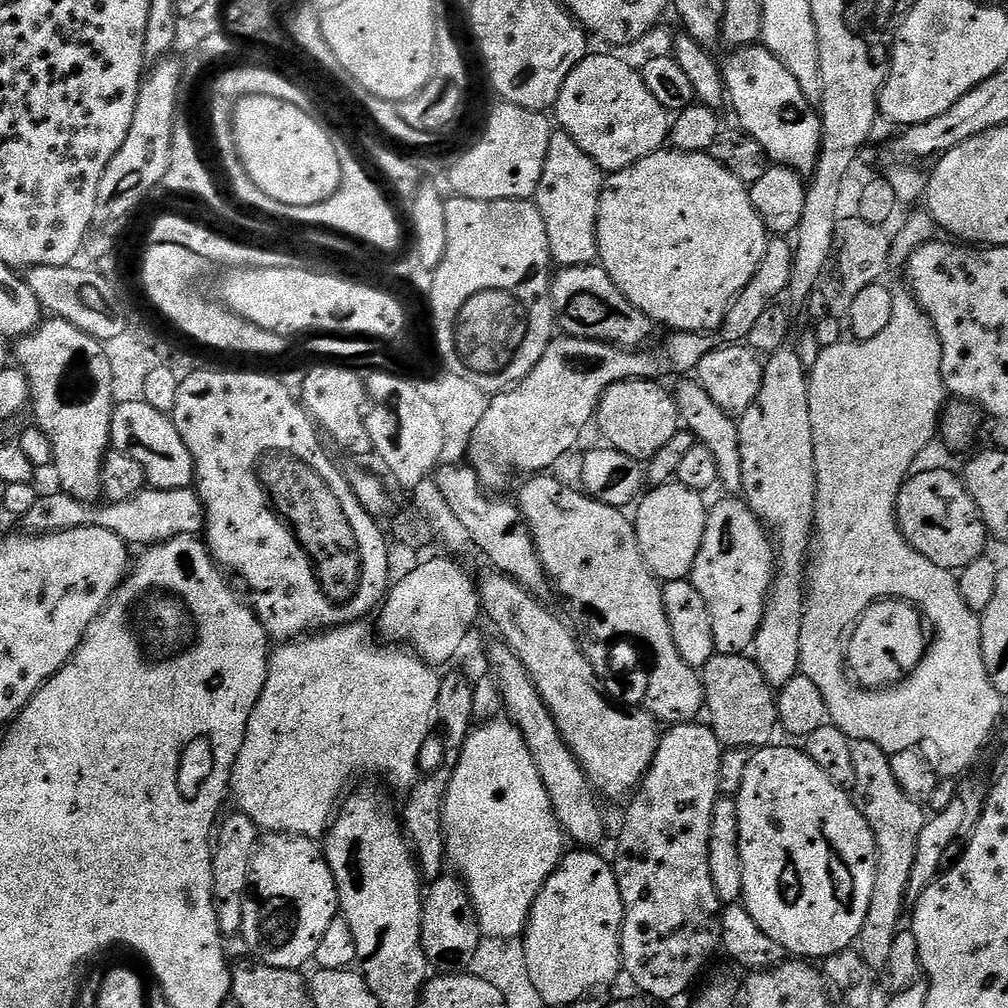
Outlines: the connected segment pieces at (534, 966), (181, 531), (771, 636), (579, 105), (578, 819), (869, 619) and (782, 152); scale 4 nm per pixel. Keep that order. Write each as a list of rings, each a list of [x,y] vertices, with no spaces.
[[[576,850],[580,852],[569,851],[567,855],[561,859],[560,864],[550,874],[550,878],[544,883],[544,886],[538,898],[532,907],[532,913],[528,916],[528,926],[524,930],[522,941],[526,954],[526,967],[530,972],[530,982],[534,984],[538,994],[541,995],[543,1003],[550,1006],[550,1004],[564,1004],[570,1006],[575,1000],[585,999],[595,988],[600,988],[603,984],[608,984],[616,975],[621,975],[622,961],[620,958],[620,927],[624,924],[624,903],[622,902],[622,894],[620,887],[616,881],[616,870],[611,863],[608,864],[602,857],[596,853],[596,850]]]
[[[151,486],[143,488],[137,496],[126,502],[113,504],[97,502],[87,504],[78,498],[53,490],[49,496],[41,495],[34,502],[30,514],[22,517],[27,531],[32,534],[61,532],[71,528],[105,528],[110,534],[118,534],[129,546],[165,544],[175,536],[194,536],[204,531],[204,503],[195,487],[178,490],[162,490]]]
[[[785,346],[771,353],[763,361],[764,377],[762,378],[762,390],[758,392],[758,398],[739,417],[740,445],[742,446],[742,496],[748,508],[764,523],[765,528],[778,541],[775,545],[776,562],[775,576],[772,582],[772,591],[768,594],[768,602],[764,606],[762,622],[758,626],[758,634],[752,640],[750,655],[756,661],[758,670],[762,670],[762,678],[766,678],[768,685],[774,690],[786,686],[800,672],[800,643],[802,642],[802,618],[804,617],[804,605],[806,603],[806,570],[804,574],[804,563],[809,563],[808,543],[813,543],[814,529],[816,526],[816,471],[814,470],[814,434],[810,430],[810,402],[808,401],[808,374],[809,369],[802,366],[802,358],[796,352],[795,347]]]
[[[589,54],[570,70],[556,99],[554,120],[605,174],[661,151],[670,136],[670,114],[646,90],[643,75],[610,54]]]
[[[497,642],[493,648],[491,646],[490,664],[494,669],[503,711],[507,719],[524,735],[530,754],[534,758],[534,766],[538,766],[538,774],[546,786],[546,794],[550,794],[556,821],[560,823],[569,841],[577,840],[580,843],[577,845],[580,846],[596,846],[596,843],[604,836],[604,816],[596,805],[597,793],[584,772],[584,767],[580,765],[575,754],[568,749],[568,743],[558,730],[526,666],[503,642]]]
[[[907,600],[876,601],[860,615],[860,619],[856,621],[846,640],[846,668],[851,679],[864,690],[880,690],[885,686],[899,684],[924,659],[926,636],[924,640],[923,627],[925,628],[922,623],[922,613],[915,604],[910,604]]]
[[[762,44],[748,45],[745,48],[735,49],[730,61],[724,62],[725,93],[730,106],[732,104],[736,116],[740,122],[739,127],[747,136],[752,136],[754,142],[762,145],[766,150],[769,161],[773,165],[782,168],[792,168],[801,174],[811,174],[816,169],[816,163],[820,158],[820,139],[824,133],[824,125],[820,120],[817,109],[809,102],[798,80],[794,78],[790,70],[782,65],[780,59]]]

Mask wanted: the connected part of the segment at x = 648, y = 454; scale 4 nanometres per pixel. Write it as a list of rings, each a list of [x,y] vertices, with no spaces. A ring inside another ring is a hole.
[[[620,380],[606,389],[596,408],[594,424],[600,427],[607,447],[647,462],[662,450],[662,446],[666,446],[666,442],[670,442],[670,438],[674,438],[676,432],[681,431],[682,421],[675,395],[662,385],[654,380]]]

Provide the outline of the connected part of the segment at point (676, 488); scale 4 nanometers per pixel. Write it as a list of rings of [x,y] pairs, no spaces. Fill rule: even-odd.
[[[673,482],[645,491],[642,499],[635,505],[634,523],[638,546],[642,550],[646,566],[657,580],[667,582],[691,577],[694,558],[698,558],[710,511],[709,505],[704,505],[704,499],[701,493],[690,490],[679,482]]]

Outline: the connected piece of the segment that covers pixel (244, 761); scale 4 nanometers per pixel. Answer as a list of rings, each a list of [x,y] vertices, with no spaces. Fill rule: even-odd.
[[[367,623],[343,624],[341,628],[329,628],[319,634],[308,634],[303,638],[290,640],[279,645],[280,648],[271,653],[268,666],[266,686],[254,706],[254,714],[250,714],[250,722],[246,726],[246,738],[242,742],[242,750],[236,759],[232,771],[231,795],[236,796],[235,807],[245,812],[253,820],[257,829],[269,832],[290,832],[294,836],[310,836],[320,838],[327,833],[338,808],[338,801],[345,795],[344,787],[355,776],[380,776],[392,787],[409,791],[416,784],[420,772],[418,762],[420,751],[428,738],[431,724],[434,724],[434,713],[438,702],[441,673],[433,665],[421,660],[415,652],[404,646],[389,646],[374,639],[374,632],[367,628]]]

